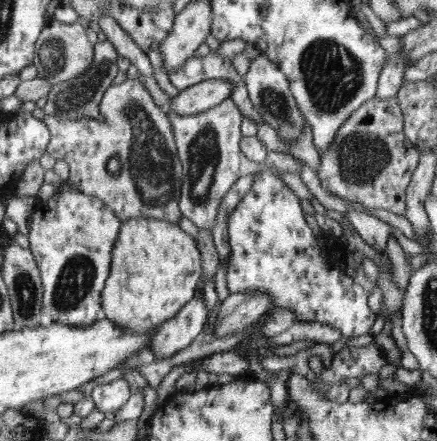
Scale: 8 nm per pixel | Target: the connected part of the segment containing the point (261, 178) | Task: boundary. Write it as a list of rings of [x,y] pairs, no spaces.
[[[257,169],[253,172],[253,188],[231,211],[227,219],[227,230],[230,252],[226,279],[231,293],[265,292],[271,296],[271,308],[291,310],[297,323],[321,322],[339,330],[342,336],[351,338],[370,334],[376,315],[367,305],[369,291],[361,288],[340,268],[348,252],[343,241],[349,241],[349,238],[345,236],[333,245],[326,242],[326,254],[323,255],[313,230],[307,225],[299,198],[286,186],[279,173]]]

